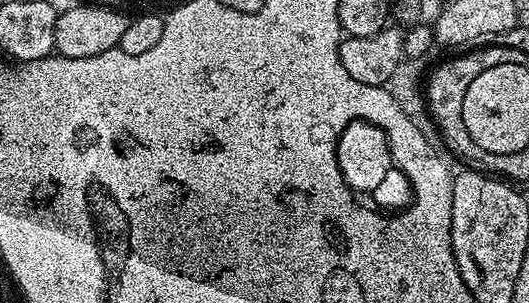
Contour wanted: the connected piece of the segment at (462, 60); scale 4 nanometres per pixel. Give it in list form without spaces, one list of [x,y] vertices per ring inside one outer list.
[[[485,45],[483,48],[471,47],[466,51],[456,52],[459,53],[456,57],[441,62],[432,73],[430,70],[425,81],[427,114],[431,116],[431,121],[442,137],[444,146],[464,162],[474,161],[474,164],[479,167],[485,163],[485,152],[481,147],[477,147],[477,143],[471,141],[469,131],[463,122],[463,100],[465,99],[463,85],[469,85],[473,79],[477,79],[475,73],[481,75],[479,61],[499,61],[499,53],[507,53],[508,49],[509,47],[505,46]]]

